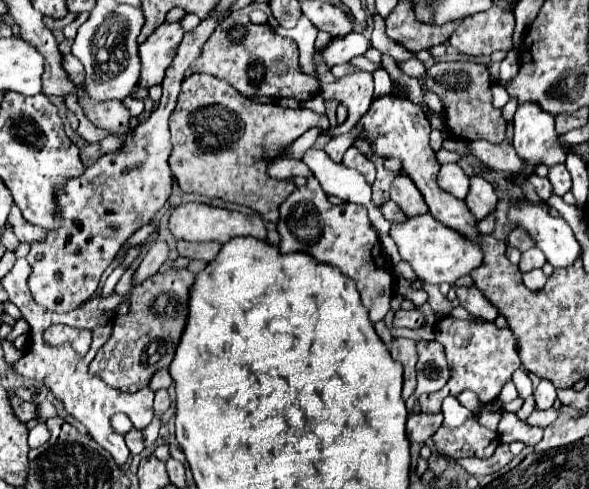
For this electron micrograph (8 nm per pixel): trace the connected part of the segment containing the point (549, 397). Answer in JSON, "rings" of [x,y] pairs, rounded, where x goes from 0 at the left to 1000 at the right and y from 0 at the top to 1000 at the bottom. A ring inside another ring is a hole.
{"rings":[[[917,777],[913,793],[907,798],[907,818],[910,818],[910,838],[930,838],[944,822],[944,793],[930,777]]]}

